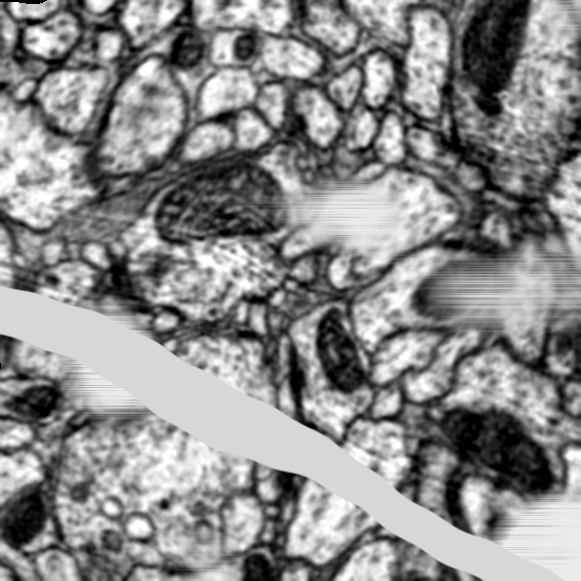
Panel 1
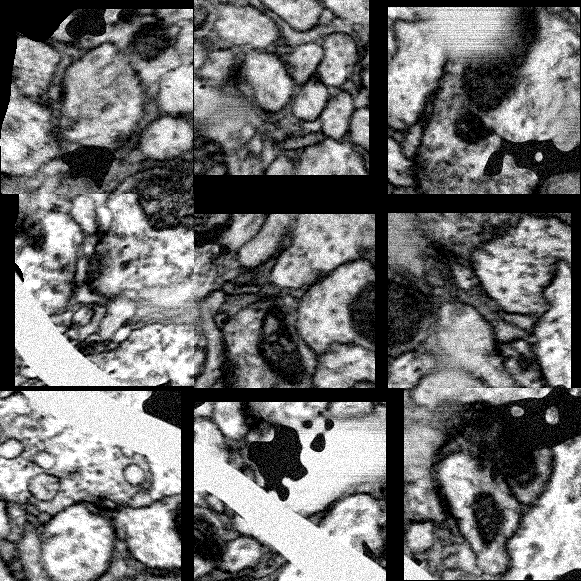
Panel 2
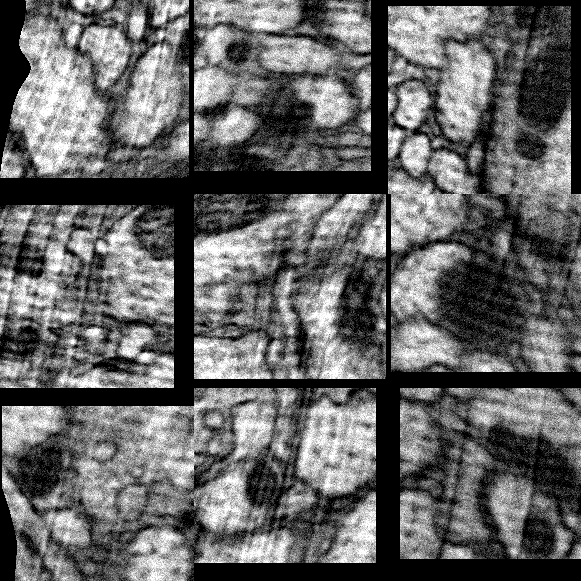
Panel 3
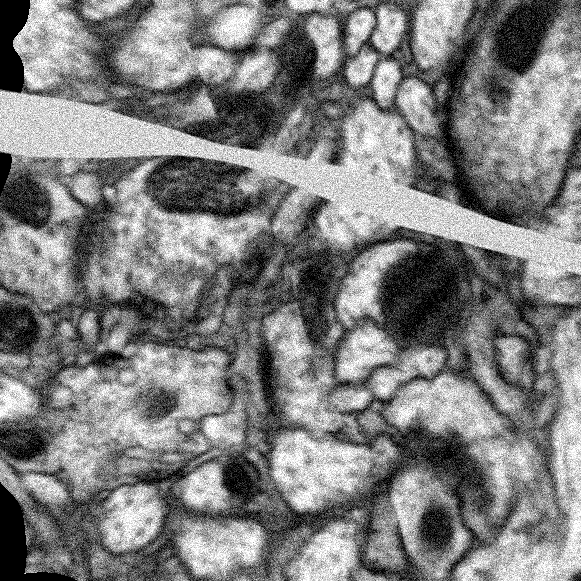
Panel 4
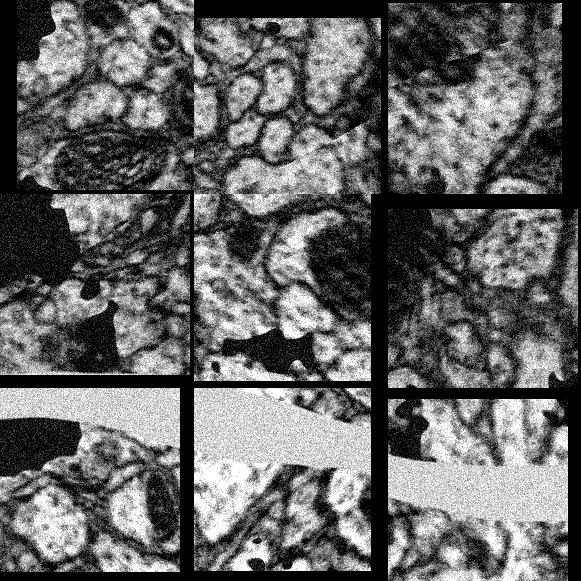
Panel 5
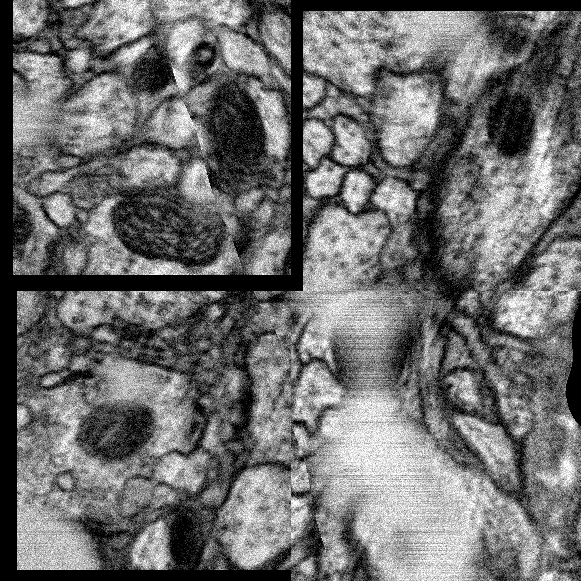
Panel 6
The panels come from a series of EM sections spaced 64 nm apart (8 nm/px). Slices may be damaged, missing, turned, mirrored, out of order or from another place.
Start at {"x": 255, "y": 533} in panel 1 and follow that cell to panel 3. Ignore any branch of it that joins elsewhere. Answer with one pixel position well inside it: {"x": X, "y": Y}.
{"x": 255, "y": 422}

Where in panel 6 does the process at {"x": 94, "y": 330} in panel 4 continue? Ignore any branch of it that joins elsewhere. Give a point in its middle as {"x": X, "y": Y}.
{"x": 58, "y": 359}

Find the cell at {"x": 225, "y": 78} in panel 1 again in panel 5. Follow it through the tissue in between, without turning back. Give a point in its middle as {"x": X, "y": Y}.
{"x": 126, "y": 63}

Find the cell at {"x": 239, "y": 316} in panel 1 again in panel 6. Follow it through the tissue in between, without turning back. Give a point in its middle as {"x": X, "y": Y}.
{"x": 219, "y": 309}

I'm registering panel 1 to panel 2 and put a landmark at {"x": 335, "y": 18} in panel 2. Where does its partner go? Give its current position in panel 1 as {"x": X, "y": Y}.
{"x": 370, "y": 36}

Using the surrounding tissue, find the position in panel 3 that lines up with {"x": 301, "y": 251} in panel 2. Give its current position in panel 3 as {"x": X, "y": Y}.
{"x": 395, "y": 220}

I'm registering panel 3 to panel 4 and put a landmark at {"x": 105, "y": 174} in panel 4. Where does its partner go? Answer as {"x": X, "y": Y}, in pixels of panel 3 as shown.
{"x": 94, "y": 228}

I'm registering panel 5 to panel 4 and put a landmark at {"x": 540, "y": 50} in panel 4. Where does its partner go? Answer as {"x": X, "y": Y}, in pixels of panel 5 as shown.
{"x": 478, "y": 65}

